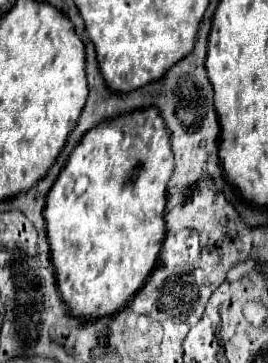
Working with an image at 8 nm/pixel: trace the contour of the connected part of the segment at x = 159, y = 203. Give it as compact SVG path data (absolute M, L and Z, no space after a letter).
M154 107L136 111L130 117L108 119L90 129L70 153L68 163L60 171L46 199L44 219L50 261L54 265L60 297L72 317L100 319L124 309L154 269L164 241L166 185L174 169L170 133Z

